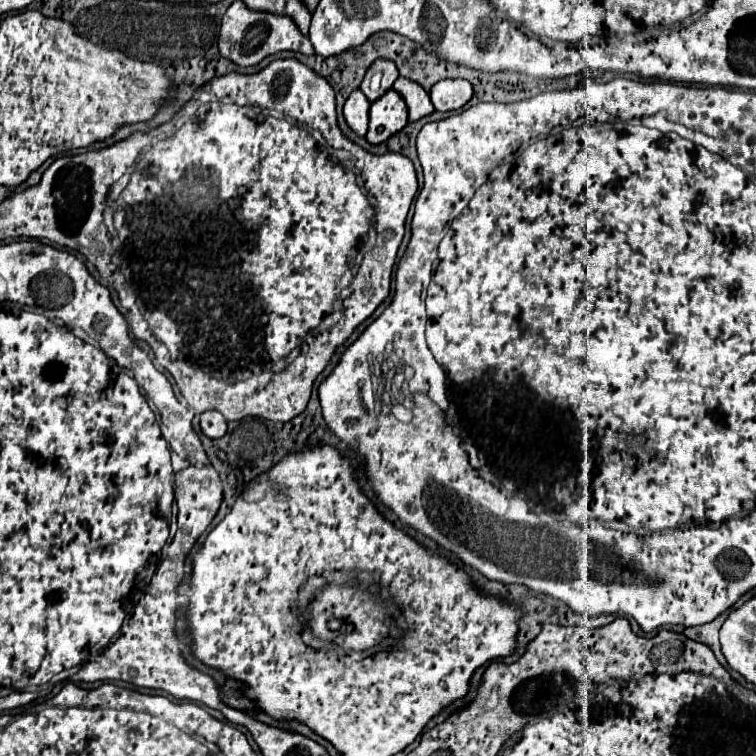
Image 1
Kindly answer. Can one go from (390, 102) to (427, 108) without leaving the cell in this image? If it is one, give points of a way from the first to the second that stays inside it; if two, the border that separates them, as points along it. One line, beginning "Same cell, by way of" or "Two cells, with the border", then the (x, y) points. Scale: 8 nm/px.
Two cells, with the border (392, 89), (395, 90), (398, 94), (400, 94), (402, 100), (406, 103), (409, 123)

